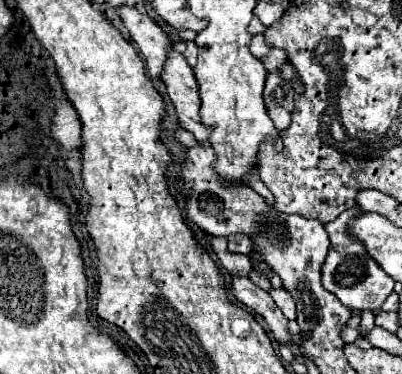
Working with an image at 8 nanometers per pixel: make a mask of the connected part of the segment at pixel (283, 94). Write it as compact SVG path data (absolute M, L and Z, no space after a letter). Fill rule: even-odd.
M279 71L269 73L265 81L263 99L265 99L265 107L277 131L287 129L291 123L291 113L295 109L295 89L291 81L283 81L279 77Z

